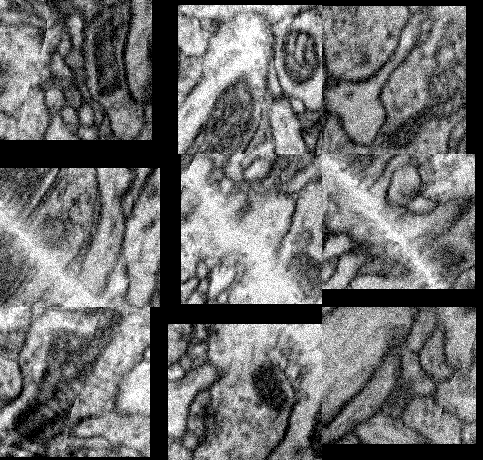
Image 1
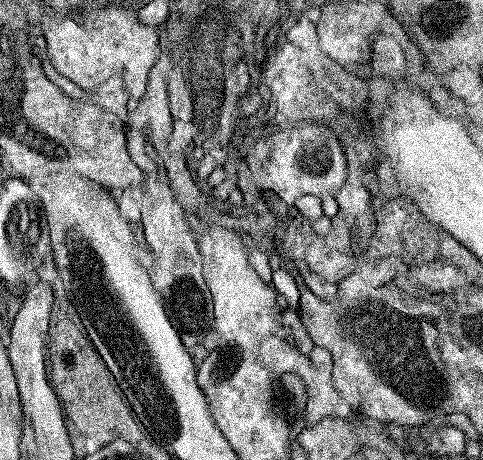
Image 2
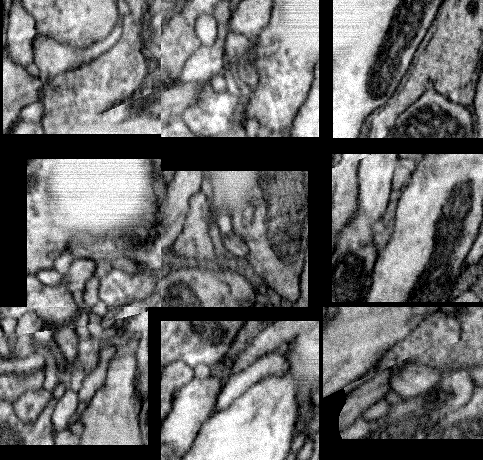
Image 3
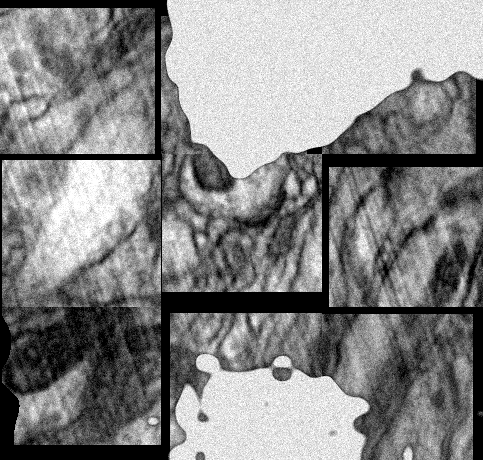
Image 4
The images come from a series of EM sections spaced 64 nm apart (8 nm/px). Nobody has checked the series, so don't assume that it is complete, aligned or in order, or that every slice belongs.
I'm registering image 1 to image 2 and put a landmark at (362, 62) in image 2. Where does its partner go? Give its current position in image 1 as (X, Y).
(430, 196)

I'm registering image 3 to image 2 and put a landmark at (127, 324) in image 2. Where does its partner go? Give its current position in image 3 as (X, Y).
(410, 293)

